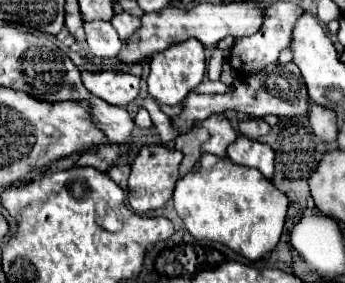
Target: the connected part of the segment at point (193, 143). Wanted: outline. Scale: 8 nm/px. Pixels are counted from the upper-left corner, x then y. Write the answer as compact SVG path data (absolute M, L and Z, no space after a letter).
M192 127L188 133L180 133L176 139L174 139L174 147L178 151L184 153L184 159L180 163L180 175L184 177L194 165L196 161L202 157L202 143L208 141L208 131L204 127Z

